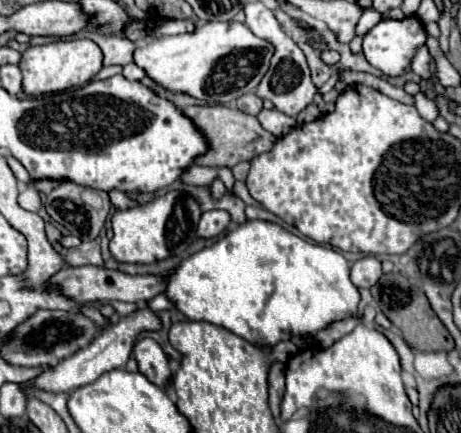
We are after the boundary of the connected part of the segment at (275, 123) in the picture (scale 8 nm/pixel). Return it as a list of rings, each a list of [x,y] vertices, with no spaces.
[[[261,110],[261,112],[257,114],[257,120],[261,122],[261,126],[263,126],[267,132],[271,132],[271,134],[277,136],[277,138],[285,136],[285,134],[295,126],[295,118],[285,116],[285,114],[281,114],[279,110]]]

